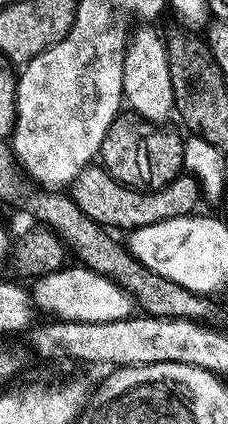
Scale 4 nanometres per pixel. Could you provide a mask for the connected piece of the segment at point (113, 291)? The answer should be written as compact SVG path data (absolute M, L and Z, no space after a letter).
M68 266L35 281L32 293L39 311L52 315L49 317L78 324L107 324L127 320L133 315L133 297L117 281L85 266L77 267Z

